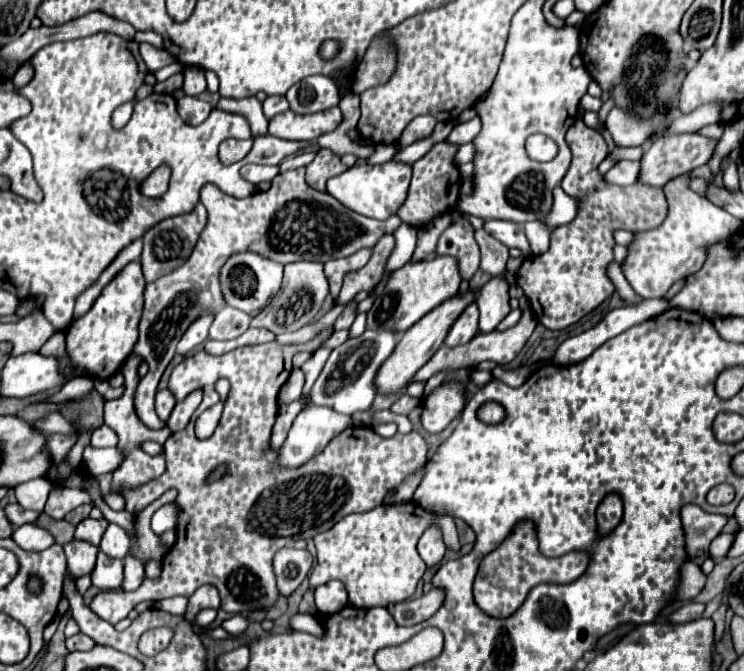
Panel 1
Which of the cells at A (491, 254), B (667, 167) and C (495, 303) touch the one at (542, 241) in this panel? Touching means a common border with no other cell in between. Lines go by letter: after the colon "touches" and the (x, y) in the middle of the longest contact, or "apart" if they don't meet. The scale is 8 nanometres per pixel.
A: apart
B: apart
C: apart

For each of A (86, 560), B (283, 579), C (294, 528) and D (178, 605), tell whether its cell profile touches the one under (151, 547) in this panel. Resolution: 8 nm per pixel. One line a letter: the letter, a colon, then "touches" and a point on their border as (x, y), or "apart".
A: apart
B: apart
C: touches (176, 489)
D: apart

